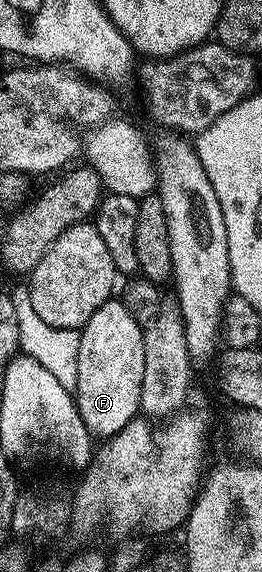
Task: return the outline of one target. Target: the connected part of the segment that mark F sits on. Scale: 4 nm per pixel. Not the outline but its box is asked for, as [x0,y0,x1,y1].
[72,298,144,438]

